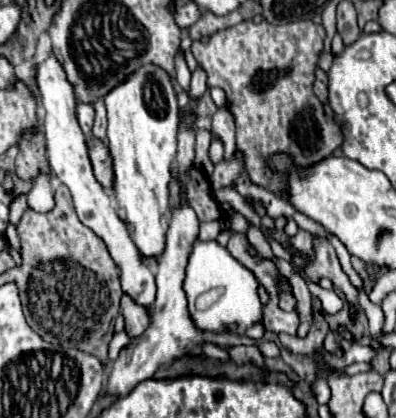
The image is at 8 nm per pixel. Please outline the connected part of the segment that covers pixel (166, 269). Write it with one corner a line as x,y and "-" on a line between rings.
188,113
188,115
184,115
180,119
180,129
178,129
178,155
176,155
176,165
174,165
174,169
178,171
178,181
182,183
180,203
172,211
170,229
166,233
166,249
164,249
162,257
158,259
158,267
156,267
158,295
156,295
156,303
154,303
152,321
150,321
150,327
140,337
132,339
128,343
128,347
124,347
120,351
120,357
112,365
112,373
110,373
110,379
108,379
108,385
106,385
106,395
114,395
114,397
128,395
138,383
150,379
160,365
172,363
174,359
186,355
192,347
196,347
200,343
218,343
220,347
254,345
264,357
280,357
280,350
273,342
254,341
253,339
248,339
245,335
202,333
202,331
198,331
194,327
194,323
192,323
192,319
188,315
186,295
184,295
184,289
182,289
182,281
184,281
184,269
186,269
186,263
188,263
188,255
190,255
190,249
192,249
194,239
198,237
198,225
200,225
194,209
186,201
188,171
190,171
190,167
194,163
194,131
190,127
192,127
192,115

